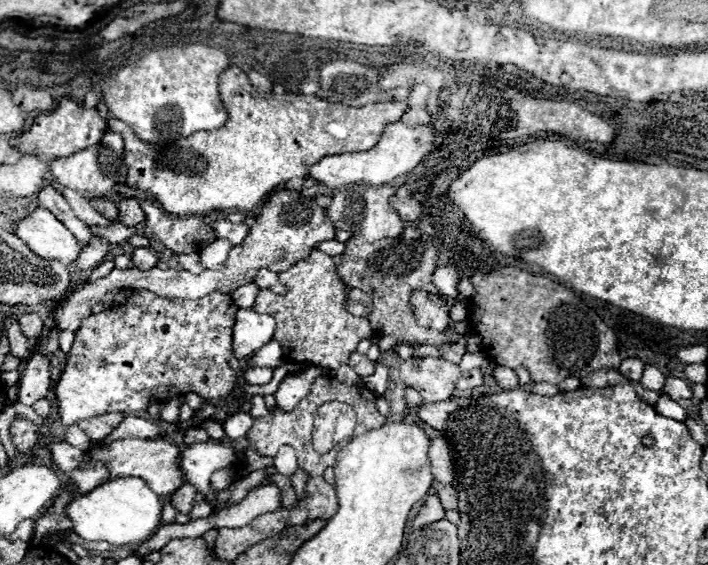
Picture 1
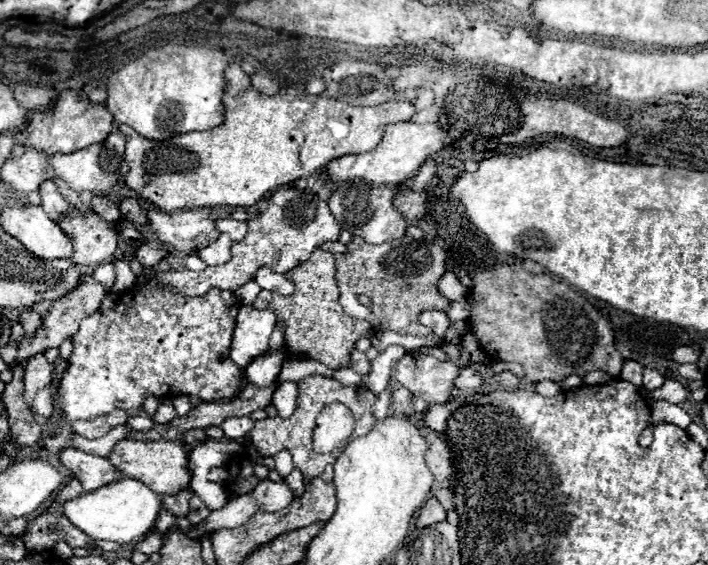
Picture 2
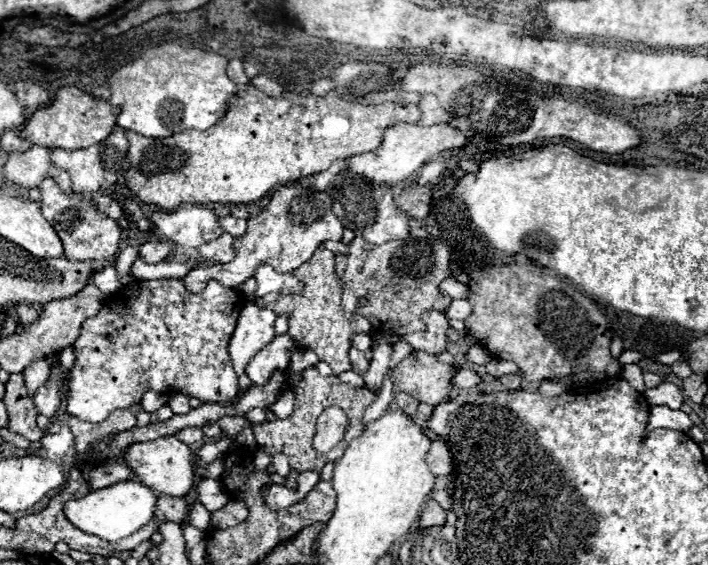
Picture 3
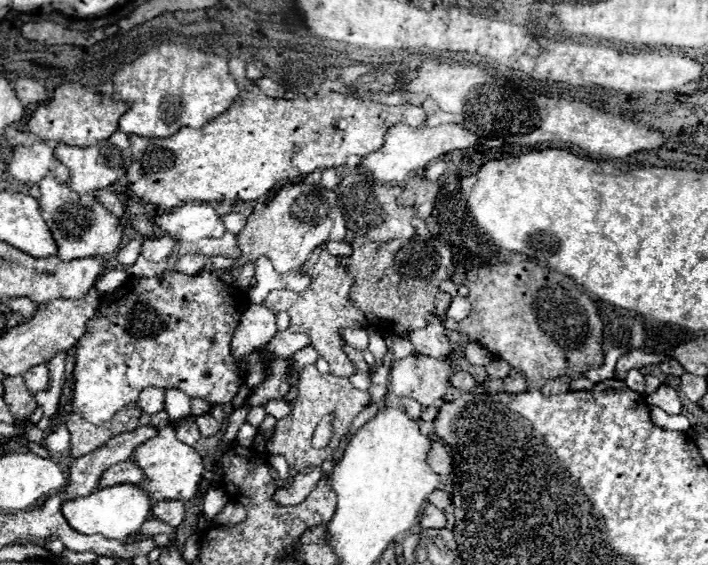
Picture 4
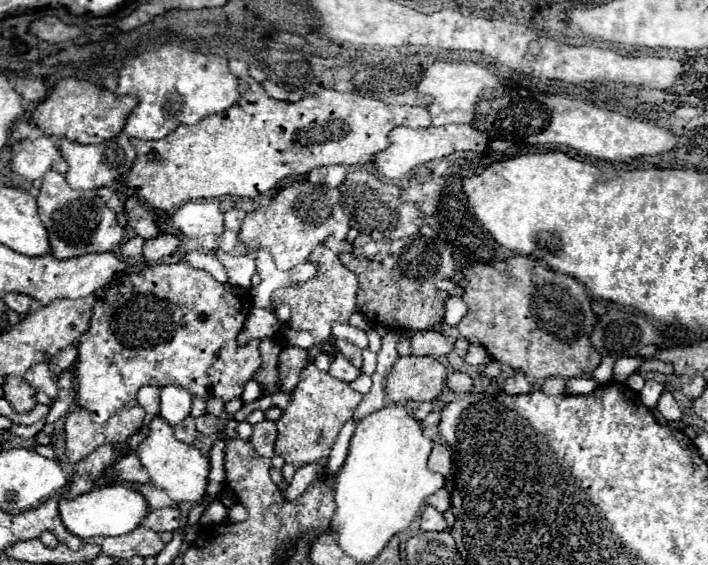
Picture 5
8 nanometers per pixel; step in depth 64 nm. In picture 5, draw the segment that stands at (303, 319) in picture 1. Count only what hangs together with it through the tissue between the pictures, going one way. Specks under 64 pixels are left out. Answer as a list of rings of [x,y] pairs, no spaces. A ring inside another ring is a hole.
[[[324,244],[314,248],[314,252],[310,254],[310,262],[316,262],[318,274],[312,280],[300,283],[295,288],[276,289],[272,296],[272,304],[274,304],[274,308],[286,304],[292,310],[290,328],[310,332],[316,340],[314,346],[324,346],[324,344],[328,344],[328,338],[332,336],[332,322],[348,324],[350,316],[358,312],[358,308],[356,308],[358,280],[356,280],[356,274],[350,272],[348,268],[344,268],[340,258],[336,254],[332,254]],[[334,344],[326,354],[328,354],[328,356],[334,356],[334,360],[332,360],[332,364],[330,364],[330,370],[328,370],[330,376],[334,376],[334,378],[338,378],[338,380],[344,380],[344,382],[352,382],[352,380],[360,374],[360,370],[354,368],[354,366],[340,354],[340,350],[336,348],[336,344]]]

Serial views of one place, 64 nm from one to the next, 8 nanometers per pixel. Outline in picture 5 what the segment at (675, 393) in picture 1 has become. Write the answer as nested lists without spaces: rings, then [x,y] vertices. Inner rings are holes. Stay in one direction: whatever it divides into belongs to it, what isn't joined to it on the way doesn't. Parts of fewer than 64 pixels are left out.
[[[668,390],[662,392],[662,396],[658,400],[658,410],[660,410],[660,414],[666,420],[678,420],[678,418],[682,418],[682,410],[680,410],[678,402],[674,400],[674,396]]]

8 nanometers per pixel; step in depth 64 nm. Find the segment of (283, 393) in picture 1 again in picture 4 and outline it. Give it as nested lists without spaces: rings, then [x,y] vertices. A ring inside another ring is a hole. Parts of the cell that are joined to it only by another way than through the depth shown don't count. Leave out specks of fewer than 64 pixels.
[[[280,398],[280,400],[272,400],[272,402],[268,402],[264,408],[266,408],[266,412],[270,414],[270,416],[274,416],[274,418],[286,418],[288,414],[290,414],[290,402],[288,400],[284,400],[284,398]]]

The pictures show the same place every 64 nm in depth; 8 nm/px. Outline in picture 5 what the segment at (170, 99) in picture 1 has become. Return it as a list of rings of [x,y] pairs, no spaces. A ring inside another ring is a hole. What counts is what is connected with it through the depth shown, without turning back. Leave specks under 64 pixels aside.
[[[166,44],[166,48],[162,46],[158,50],[140,54],[134,60],[130,60],[118,72],[116,94],[118,96],[134,96],[134,98],[138,98],[138,106],[130,112],[128,120],[124,122],[122,132],[126,136],[130,136],[130,138],[142,138],[142,140],[166,138],[170,132],[174,132],[174,128],[178,128],[178,124],[198,124],[206,116],[224,112],[224,110],[232,108],[240,100],[238,82],[230,74],[226,58],[190,52],[190,50],[184,50],[180,46],[174,46],[174,44]]]

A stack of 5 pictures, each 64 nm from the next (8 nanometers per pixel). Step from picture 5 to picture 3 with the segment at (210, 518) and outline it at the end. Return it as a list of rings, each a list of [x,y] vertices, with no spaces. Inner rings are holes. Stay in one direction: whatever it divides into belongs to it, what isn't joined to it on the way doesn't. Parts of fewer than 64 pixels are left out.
[[[202,477],[195,490],[199,496],[198,500],[205,506],[208,512],[219,510],[230,499],[220,481],[206,477]]]

